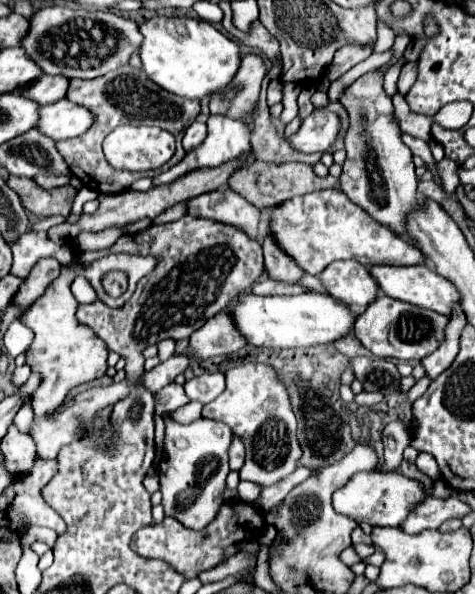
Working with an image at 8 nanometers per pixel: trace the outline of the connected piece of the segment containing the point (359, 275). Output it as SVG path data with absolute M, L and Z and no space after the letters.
M333 261L333 265L319 273L319 279L331 297L337 297L355 311L363 311L379 295L375 279L357 261Z

